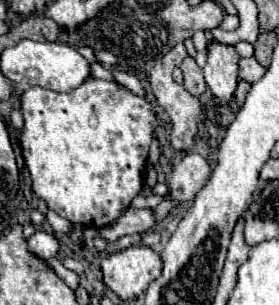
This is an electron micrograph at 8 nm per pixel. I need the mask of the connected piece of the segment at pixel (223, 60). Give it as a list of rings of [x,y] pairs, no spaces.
[[[210,44],[208,46],[208,62],[204,66],[204,78],[218,100],[220,106],[230,104],[234,100],[234,92],[238,86],[238,60],[234,46],[226,44]]]

